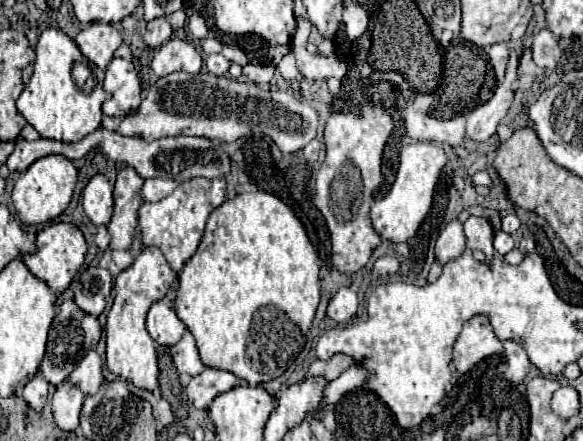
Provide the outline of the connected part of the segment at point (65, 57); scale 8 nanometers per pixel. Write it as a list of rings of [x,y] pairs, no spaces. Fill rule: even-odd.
[[[46,29],[36,45],[36,61],[30,83],[24,87],[22,95],[16,101],[22,117],[40,133],[44,139],[76,143],[98,129],[102,119],[102,103],[108,99],[108,93],[102,89],[104,73],[88,63],[80,53],[78,45],[64,35],[60,29]],[[76,63],[82,63],[90,69],[92,77],[86,83],[76,83],[72,69]]]

